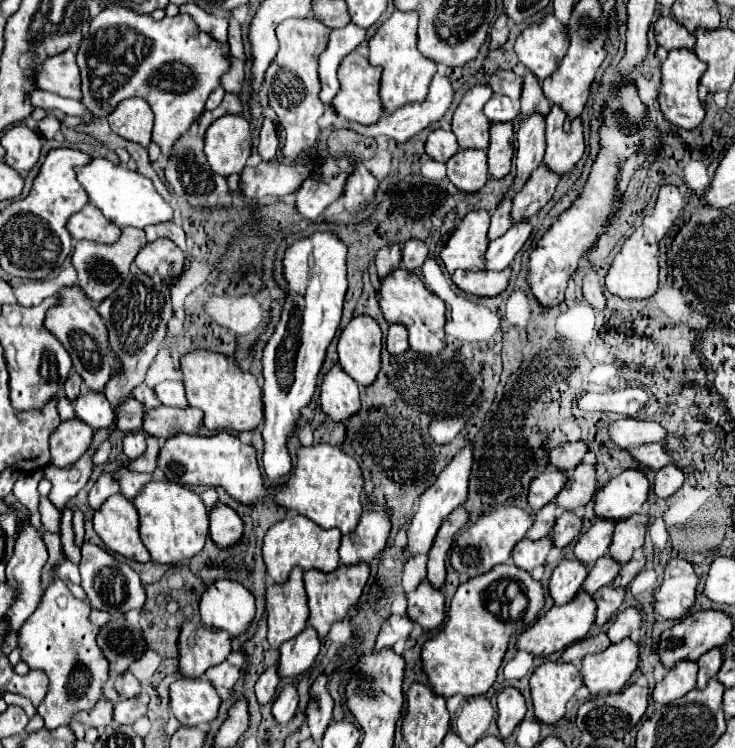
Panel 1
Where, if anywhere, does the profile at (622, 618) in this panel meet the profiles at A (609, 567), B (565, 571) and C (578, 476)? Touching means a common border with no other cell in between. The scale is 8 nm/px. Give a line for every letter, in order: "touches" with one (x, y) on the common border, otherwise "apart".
A: apart
B: apart
C: apart

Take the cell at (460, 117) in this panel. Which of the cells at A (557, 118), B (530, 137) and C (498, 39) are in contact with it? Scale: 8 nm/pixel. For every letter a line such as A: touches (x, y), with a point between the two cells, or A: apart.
A: apart
B: apart
C: apart

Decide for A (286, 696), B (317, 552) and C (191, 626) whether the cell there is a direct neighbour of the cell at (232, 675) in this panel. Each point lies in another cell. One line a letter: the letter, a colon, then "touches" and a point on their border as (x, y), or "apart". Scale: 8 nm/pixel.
A: apart
B: apart
C: touches (215, 665)

